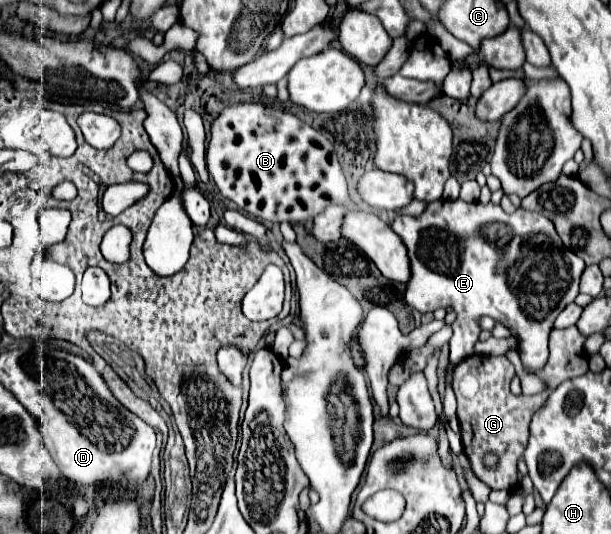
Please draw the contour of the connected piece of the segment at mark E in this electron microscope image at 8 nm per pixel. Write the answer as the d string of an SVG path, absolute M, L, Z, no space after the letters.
M437 200L425 208L419 218L397 216L391 224L393 232L405 242L411 278L405 290L405 302L419 312L435 312L437 308L453 306L457 318L453 322L451 360L459 364L463 358L473 355L474 345L479 336L479 318L491 316L517 338L517 352L527 374L535 374L547 364L549 358L549 332L557 314L575 300L579 294L579 276L585 268L585 262L563 246L561 238L555 232L555 226L549 218L539 212L529 212L517 208L513 214L501 210L499 204L481 204L481 202L463 202L463 200Z

